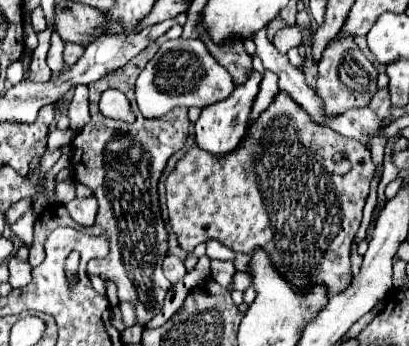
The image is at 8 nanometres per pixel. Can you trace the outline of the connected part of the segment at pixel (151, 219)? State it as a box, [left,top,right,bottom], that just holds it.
[28,24,188,326]

